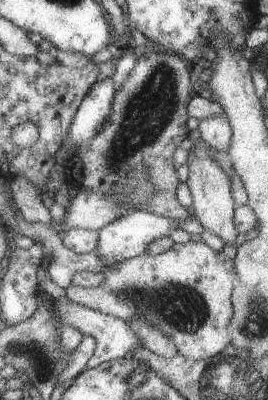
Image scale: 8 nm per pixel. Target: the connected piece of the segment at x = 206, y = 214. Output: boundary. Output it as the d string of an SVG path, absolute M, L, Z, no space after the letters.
M194 134L192 141L195 145L188 151L189 176L187 179L187 185L193 197L194 215L202 226L207 227L211 233L217 235L223 243L238 247L241 243L241 233L234 220L238 205L233 199L233 193L231 193L229 175L223 171L223 167L217 161L211 159L211 151L203 143L196 143L196 138L197 134Z

